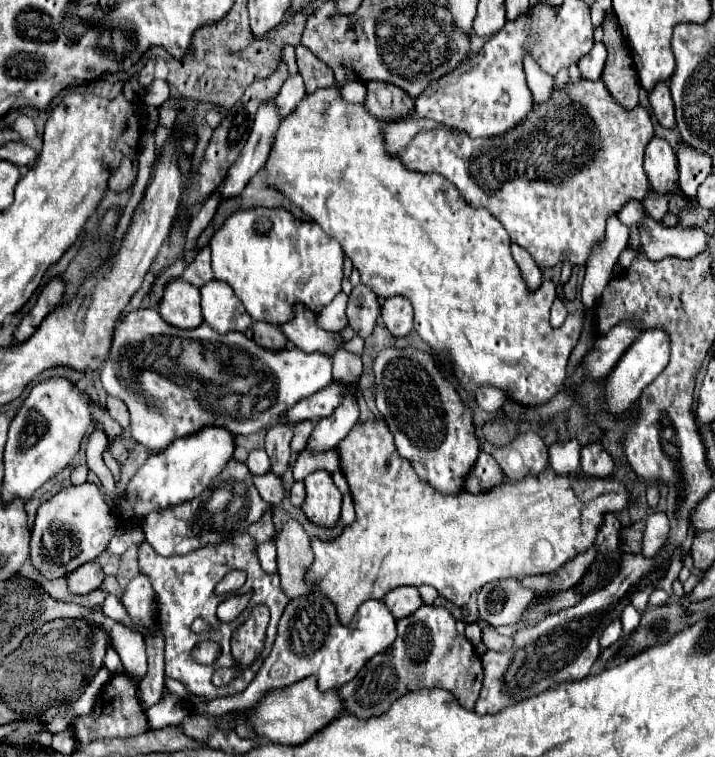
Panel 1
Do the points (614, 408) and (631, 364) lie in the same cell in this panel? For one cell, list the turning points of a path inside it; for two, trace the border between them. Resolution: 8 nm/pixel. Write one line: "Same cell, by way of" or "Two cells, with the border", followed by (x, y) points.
Same cell, by way of (623, 386)

